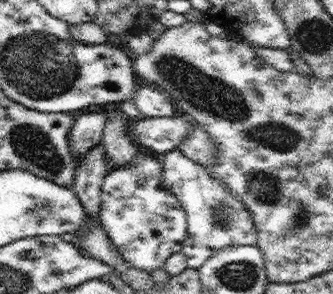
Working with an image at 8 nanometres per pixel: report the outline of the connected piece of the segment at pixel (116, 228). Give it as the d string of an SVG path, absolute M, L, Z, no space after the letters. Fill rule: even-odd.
M141 151L137 153L135 163L129 163L125 167L108 171L103 184L101 184L99 221L102 229L107 233L125 261L133 267L141 268L148 272L151 269L164 267L166 260L172 254L179 253L182 242L188 234L185 211L183 211L179 199L171 191L163 187L161 176L163 176L163 167L158 156Z

